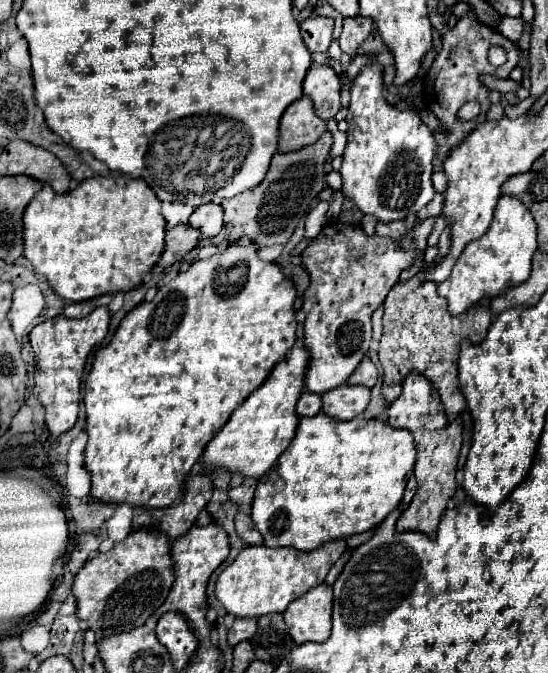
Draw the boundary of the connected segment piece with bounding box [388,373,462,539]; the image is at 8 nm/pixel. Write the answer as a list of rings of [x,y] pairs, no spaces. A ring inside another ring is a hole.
[[[410,373],[410,377],[406,377],[402,395],[394,401],[394,405],[390,405],[388,411],[388,423],[392,427],[410,431],[418,451],[416,467],[414,467],[418,489],[410,505],[400,515],[396,523],[396,531],[418,531],[428,535],[430,539],[436,537],[440,515],[444,513],[448,501],[456,491],[456,465],[458,465],[458,453],[462,445],[460,419],[456,419],[454,423],[446,423],[442,411],[444,407],[438,393],[434,393],[434,387],[418,373]]]

